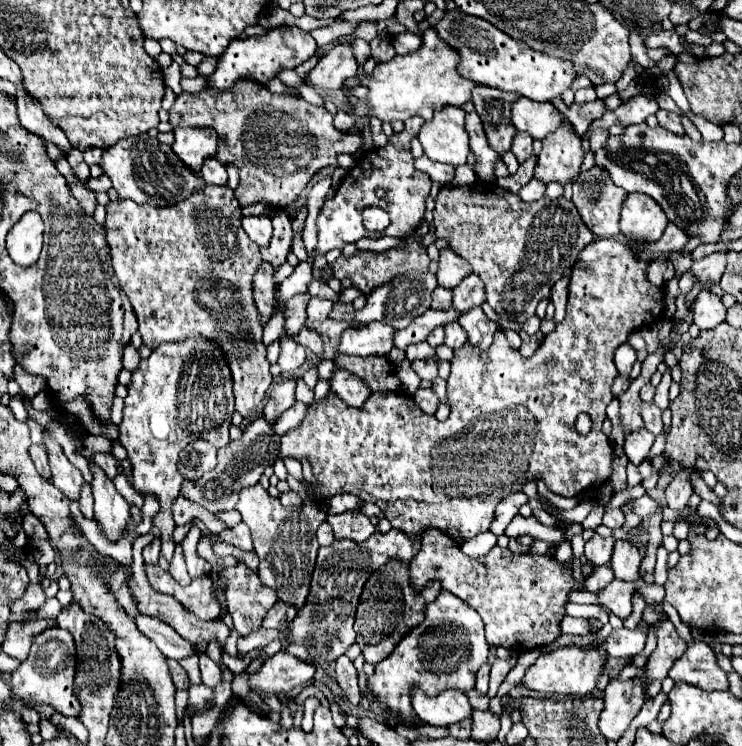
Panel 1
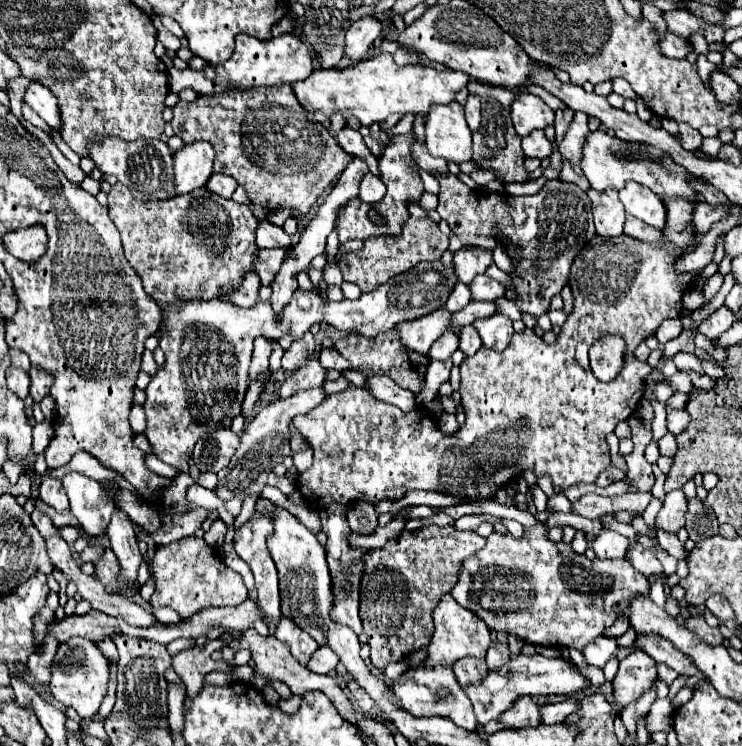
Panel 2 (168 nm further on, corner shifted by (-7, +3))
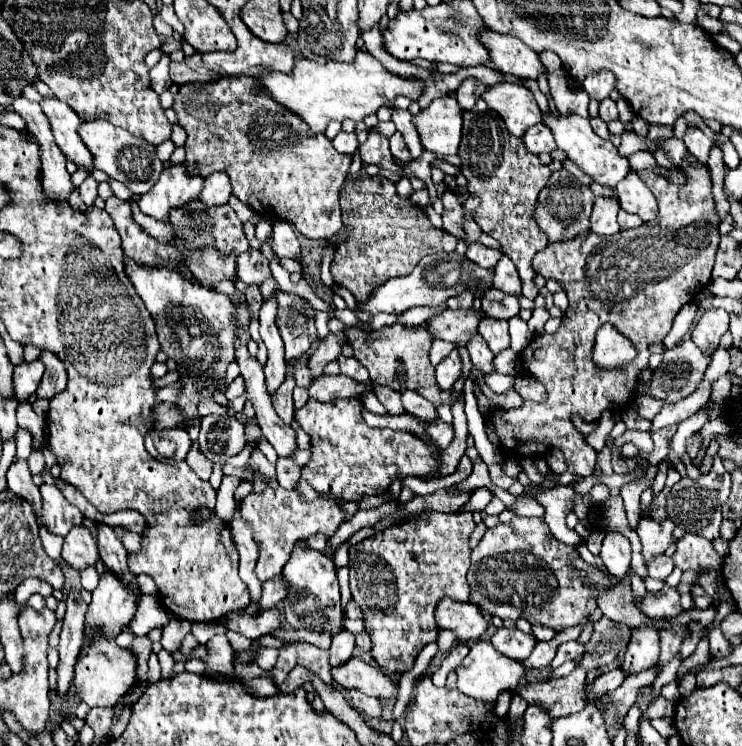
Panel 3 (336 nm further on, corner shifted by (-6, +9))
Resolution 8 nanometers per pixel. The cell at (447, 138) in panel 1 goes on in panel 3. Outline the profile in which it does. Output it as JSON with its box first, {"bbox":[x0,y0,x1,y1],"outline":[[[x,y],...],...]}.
{"bbox":[415,95,463,157],"outline":[[[451,95],[433,99],[431,105],[415,115],[415,127],[427,151],[441,157],[455,155],[461,141],[463,109]]]}

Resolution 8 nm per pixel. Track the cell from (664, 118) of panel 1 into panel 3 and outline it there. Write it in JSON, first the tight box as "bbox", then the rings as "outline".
{"bbox":[683,127,713,163],"outline":[[[689,127],[685,137],[683,137],[689,153],[697,159],[701,159],[701,163],[707,163],[707,157],[709,157],[709,149],[713,147],[713,141],[709,137],[705,137],[705,133],[697,127]]]}

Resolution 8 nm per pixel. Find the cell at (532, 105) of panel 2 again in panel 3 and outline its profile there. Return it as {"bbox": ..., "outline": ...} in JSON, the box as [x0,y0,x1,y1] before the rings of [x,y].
{"bbox":[483,83,541,137],"outline":[[[499,83],[483,93],[485,103],[495,109],[511,135],[521,137],[533,123],[541,121],[541,109],[533,97],[533,91],[523,85]]]}

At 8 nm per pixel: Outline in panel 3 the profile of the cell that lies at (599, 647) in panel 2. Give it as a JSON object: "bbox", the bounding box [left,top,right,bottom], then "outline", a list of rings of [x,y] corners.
{"bbox":[551,641,585,667],"outline":[[[567,641],[557,647],[555,659],[551,661],[551,667],[559,667],[565,661],[575,661],[581,659],[585,653],[585,643],[579,641]]]}

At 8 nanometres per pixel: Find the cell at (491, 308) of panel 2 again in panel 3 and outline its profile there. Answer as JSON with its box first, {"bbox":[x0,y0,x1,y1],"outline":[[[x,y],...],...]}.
{"bbox":[483,289,519,319],"outline":[[[489,289],[485,295],[483,295],[483,311],[489,315],[489,317],[495,317],[495,319],[511,319],[519,313],[519,303],[513,295],[505,295],[503,291],[497,291],[497,289]]]}

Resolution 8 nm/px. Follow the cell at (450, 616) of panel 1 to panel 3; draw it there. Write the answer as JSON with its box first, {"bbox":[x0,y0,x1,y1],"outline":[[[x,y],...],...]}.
{"bbox":[435,599,489,643],"outline":[[[441,599],[435,611],[435,621],[439,629],[449,629],[459,643],[479,641],[489,623],[473,603],[457,603],[451,599]]]}

